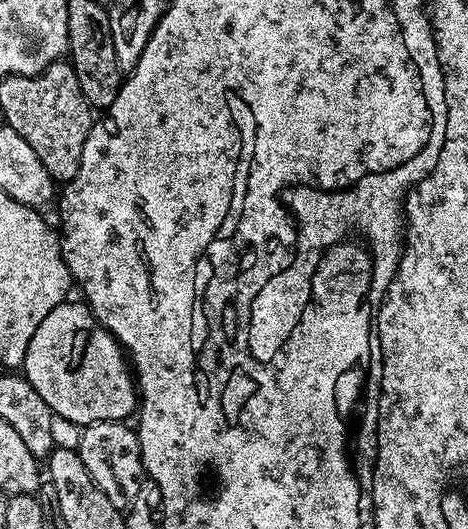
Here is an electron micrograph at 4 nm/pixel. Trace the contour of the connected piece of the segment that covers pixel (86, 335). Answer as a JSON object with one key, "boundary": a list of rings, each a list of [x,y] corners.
{"boundary":[[[66,300],[54,308],[54,312],[38,324],[38,332],[34,332],[30,348],[26,348],[22,373],[30,384],[34,384],[34,392],[46,400],[57,418],[70,420],[81,428],[92,426],[95,422],[124,422],[138,410],[138,387],[125,351],[83,301],[72,301]]]}

